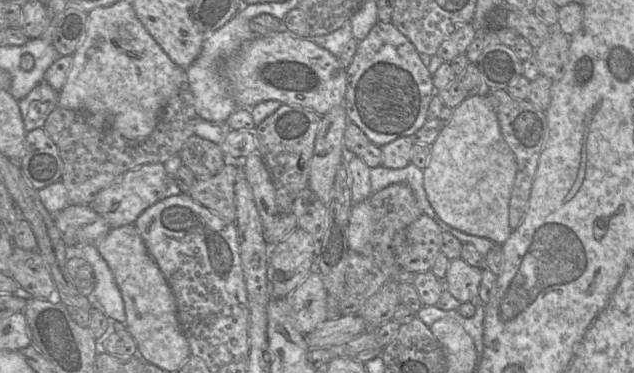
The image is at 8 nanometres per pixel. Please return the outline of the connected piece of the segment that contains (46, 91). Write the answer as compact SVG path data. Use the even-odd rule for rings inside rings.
M42 80L26 97L18 101L27 132L44 126L48 115L58 107L59 93Z

